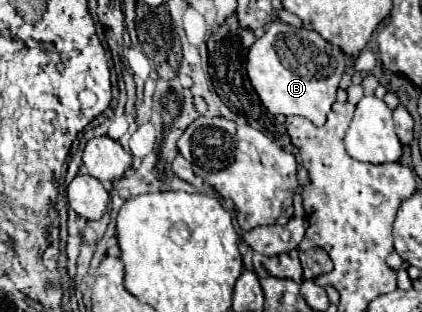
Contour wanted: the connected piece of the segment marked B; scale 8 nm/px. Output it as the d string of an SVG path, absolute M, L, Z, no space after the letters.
M274 21L268 31L250 47L246 65L250 83L270 113L306 117L316 127L326 123L326 117L336 101L336 91L344 69L346 57L340 47L334 47L316 31L296 29L282 21Z

